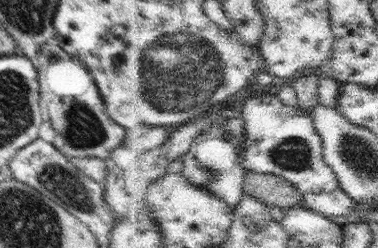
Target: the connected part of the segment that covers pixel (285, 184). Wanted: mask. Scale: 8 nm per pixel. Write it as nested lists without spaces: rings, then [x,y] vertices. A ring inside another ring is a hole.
[[[267,173],[253,174],[246,194],[256,196],[269,206],[282,207],[285,211],[302,205],[305,200],[305,195],[292,180]]]

